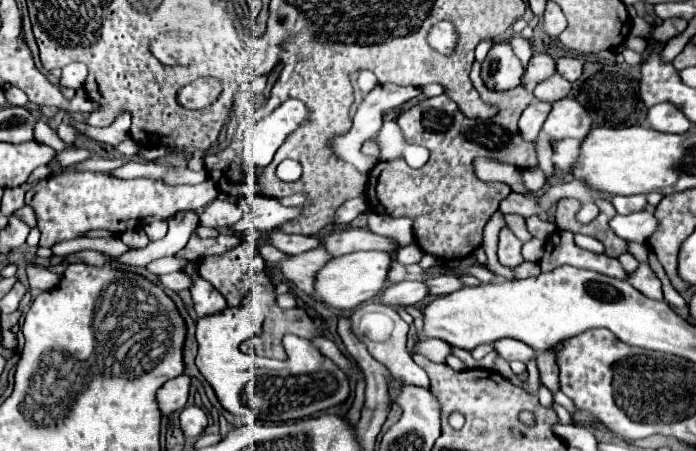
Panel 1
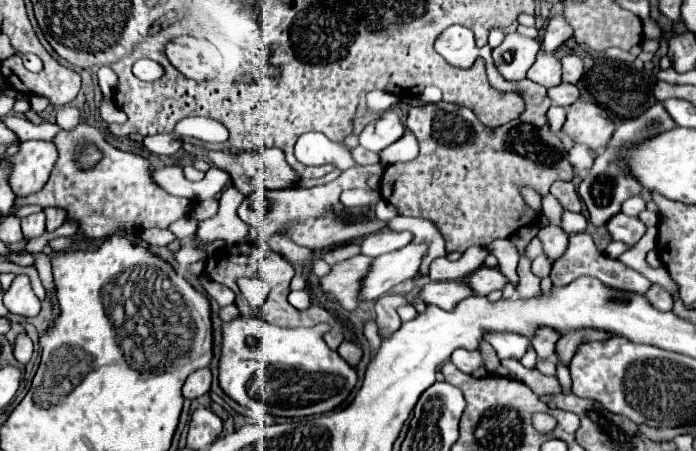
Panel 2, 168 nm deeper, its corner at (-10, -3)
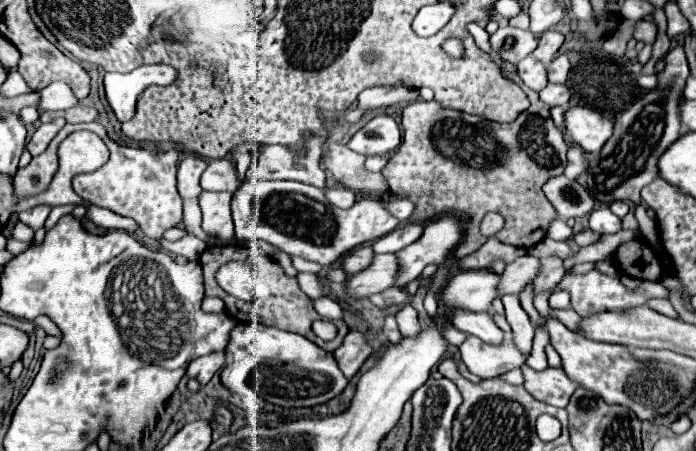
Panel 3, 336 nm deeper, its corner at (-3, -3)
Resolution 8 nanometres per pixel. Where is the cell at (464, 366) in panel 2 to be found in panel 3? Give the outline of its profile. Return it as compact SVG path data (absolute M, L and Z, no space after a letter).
M470 336L460 346L460 354L468 370L482 380L496 378L496 376L506 374L508 370L520 368L528 358L528 354L516 348L510 336L506 336L504 344L498 344L498 346L484 344L476 336Z

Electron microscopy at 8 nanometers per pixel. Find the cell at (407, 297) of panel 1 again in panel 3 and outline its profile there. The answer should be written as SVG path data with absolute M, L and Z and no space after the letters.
M466 270L460 272L456 276L452 276L448 280L448 284L442 290L442 300L448 308L464 308L464 310L472 310L472 312L480 312L480 310L490 310L492 308L492 300L498 298L498 282L500 276L488 270Z

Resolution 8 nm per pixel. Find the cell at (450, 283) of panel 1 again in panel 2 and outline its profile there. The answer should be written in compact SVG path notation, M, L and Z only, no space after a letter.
M485 266L467 276L467 284L471 284L471 290L481 296L487 296L491 290L503 288L505 282L507 278L497 268L485 268Z

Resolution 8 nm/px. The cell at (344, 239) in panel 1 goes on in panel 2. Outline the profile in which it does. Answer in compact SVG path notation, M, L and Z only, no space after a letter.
M381 230L381 232L375 232L371 236L361 238L359 248L361 248L361 254L373 258L373 256L381 256L381 254L387 254L387 252L393 252L393 250L407 246L411 242L411 238L413 236L409 232Z

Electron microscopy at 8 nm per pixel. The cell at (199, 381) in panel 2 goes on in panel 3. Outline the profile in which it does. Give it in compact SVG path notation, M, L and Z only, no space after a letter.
M220 350L220 352L212 352L208 356L200 356L200 358L194 358L188 366L188 376L190 378L198 378L198 382L204 386L210 382L210 378L222 370L226 364L226 352Z

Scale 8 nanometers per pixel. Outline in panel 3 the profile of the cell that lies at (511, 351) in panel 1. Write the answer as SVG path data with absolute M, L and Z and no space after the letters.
M452 310L448 316L448 324L452 324L456 330L476 336L486 344L502 344L504 332L496 326L490 312L468 312L468 310Z

